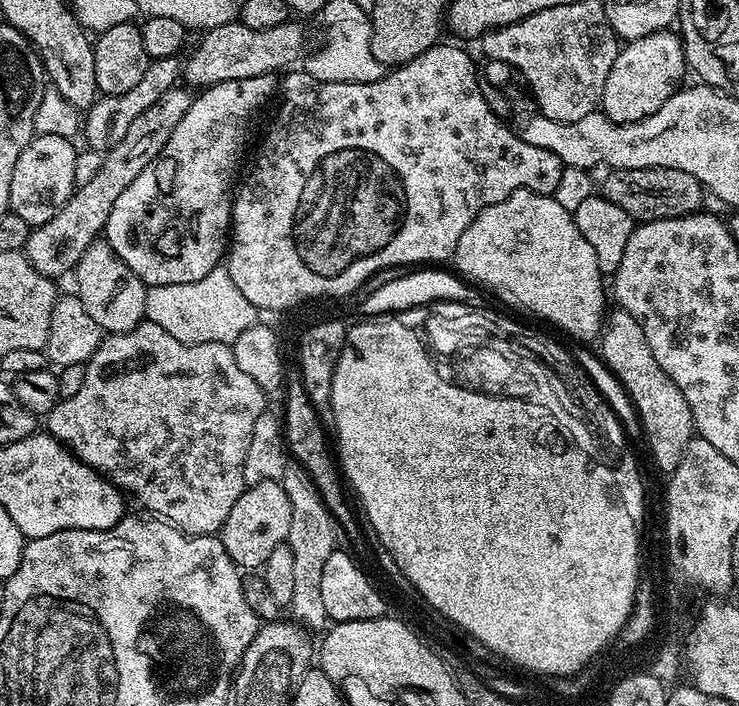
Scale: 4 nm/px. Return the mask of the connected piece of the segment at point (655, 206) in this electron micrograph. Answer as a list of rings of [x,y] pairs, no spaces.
[[[617,168],[607,173],[602,194],[614,206],[622,206],[633,221],[661,220],[662,218],[678,218],[688,216],[691,212],[701,211],[700,204],[706,197],[702,185],[694,178],[694,174],[686,174],[686,170],[673,168],[643,168],[630,170]]]

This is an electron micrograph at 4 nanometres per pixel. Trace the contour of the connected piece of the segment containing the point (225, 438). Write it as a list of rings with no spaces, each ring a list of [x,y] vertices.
[[[145,319],[143,324],[139,324],[134,330],[129,332],[117,332],[115,334],[105,335],[104,341],[98,346],[98,350],[94,350],[94,354],[88,359],[88,363],[84,365],[86,370],[86,379],[82,382],[81,388],[78,389],[78,394],[70,394],[63,397],[52,407],[46,417],[46,432],[53,436],[58,443],[64,444],[82,463],[88,464],[95,468],[99,473],[103,473],[109,480],[111,480],[122,493],[131,495],[138,503],[141,504],[141,509],[147,510],[153,516],[159,516],[161,520],[167,520],[168,523],[173,524],[175,528],[181,528],[183,532],[188,533],[189,536],[211,536],[219,533],[220,527],[226,522],[226,518],[230,518],[230,510],[234,506],[234,502],[238,502],[238,498],[246,487],[244,483],[244,463],[246,462],[246,450],[250,450],[250,434],[254,434],[254,422],[258,422],[258,414],[262,414],[266,410],[266,394],[262,390],[262,386],[258,386],[258,382],[254,382],[254,378],[249,378],[240,367],[238,362],[234,362],[234,354],[231,347],[227,344],[219,344],[218,342],[198,342],[197,344],[183,344],[178,342],[178,338],[174,338],[174,334],[166,334],[166,330],[162,330],[162,326],[158,326],[154,322]]]

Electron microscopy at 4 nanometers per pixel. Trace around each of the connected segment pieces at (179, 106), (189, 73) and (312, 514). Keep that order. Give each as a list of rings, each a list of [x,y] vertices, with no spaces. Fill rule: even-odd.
[[[177,86],[166,90],[154,106],[150,106],[142,113],[138,119],[130,125],[130,130],[126,130],[126,138],[118,142],[104,156],[102,166],[98,174],[94,174],[91,182],[86,182],[86,186],[77,188],[66,206],[50,218],[50,222],[37,224],[31,229],[28,242],[22,251],[27,256],[28,261],[38,270],[38,274],[49,278],[64,276],[75,269],[76,263],[86,254],[86,246],[90,246],[101,233],[107,229],[108,219],[114,210],[114,202],[163,153],[166,142],[170,142],[170,134],[174,134],[174,126],[182,122],[186,110],[190,110],[194,99],[193,93],[188,93],[189,89],[184,86]]]
[[[233,22],[207,29],[201,36],[204,37],[201,38],[200,45],[193,50],[192,57],[185,59],[182,64],[182,80],[188,86],[207,86],[238,78],[280,74],[291,69],[295,65],[292,63],[296,59],[297,63],[305,51],[304,32],[295,22],[270,26],[270,30],[250,30],[250,26]]]
[[[289,462],[280,479],[280,485],[286,490],[286,498],[290,498],[290,534],[286,543],[294,554],[294,598],[290,605],[293,616],[291,619],[299,622],[305,629],[323,629],[329,623],[329,619],[326,606],[322,602],[322,570],[326,567],[326,558],[330,558],[330,554],[338,548],[336,519],[322,502],[310,474],[306,474],[306,470],[300,464]]]

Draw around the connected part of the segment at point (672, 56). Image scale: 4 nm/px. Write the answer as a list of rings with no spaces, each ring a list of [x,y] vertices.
[[[675,31],[655,32],[646,34],[646,38],[627,41],[621,47],[618,58],[614,58],[614,66],[610,66],[600,108],[616,124],[638,122],[654,114],[662,102],[669,100],[678,91],[684,72],[684,44]]]

